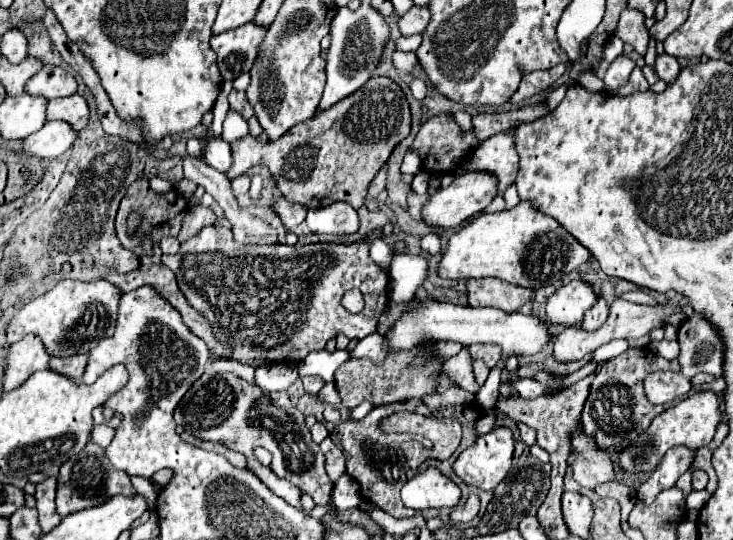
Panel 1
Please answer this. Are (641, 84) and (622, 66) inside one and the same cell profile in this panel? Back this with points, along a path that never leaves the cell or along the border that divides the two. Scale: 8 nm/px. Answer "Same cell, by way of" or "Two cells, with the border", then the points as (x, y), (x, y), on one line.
Two cells, with the border (614, 92), (620, 86), (628, 82), (630, 75), (632, 74), (636, 66)

